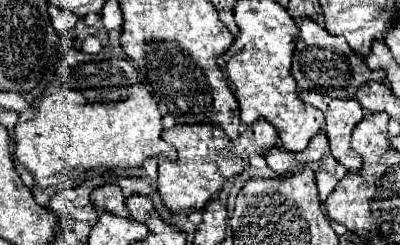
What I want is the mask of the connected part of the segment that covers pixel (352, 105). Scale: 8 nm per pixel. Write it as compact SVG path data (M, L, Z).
M304 93L314 107L322 109L326 115L326 135L330 141L332 157L346 167L350 173L358 173L362 167L360 155L356 155L350 147L350 135L352 129L362 121L364 109L362 105L354 101L338 101L330 97L322 97L316 93Z

